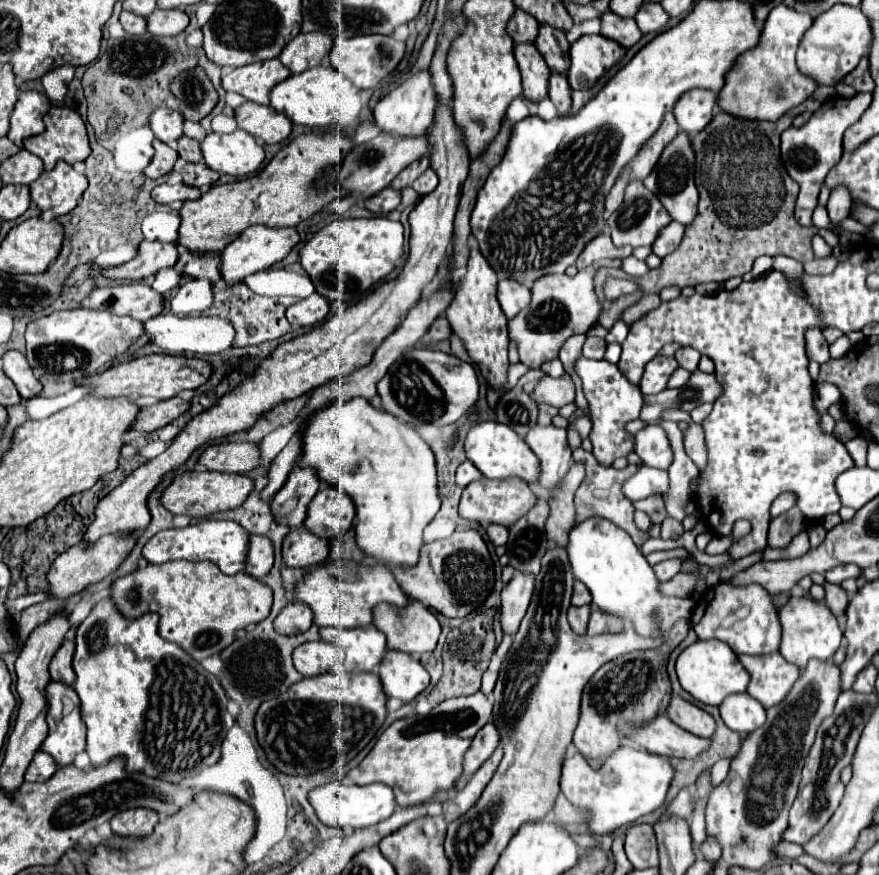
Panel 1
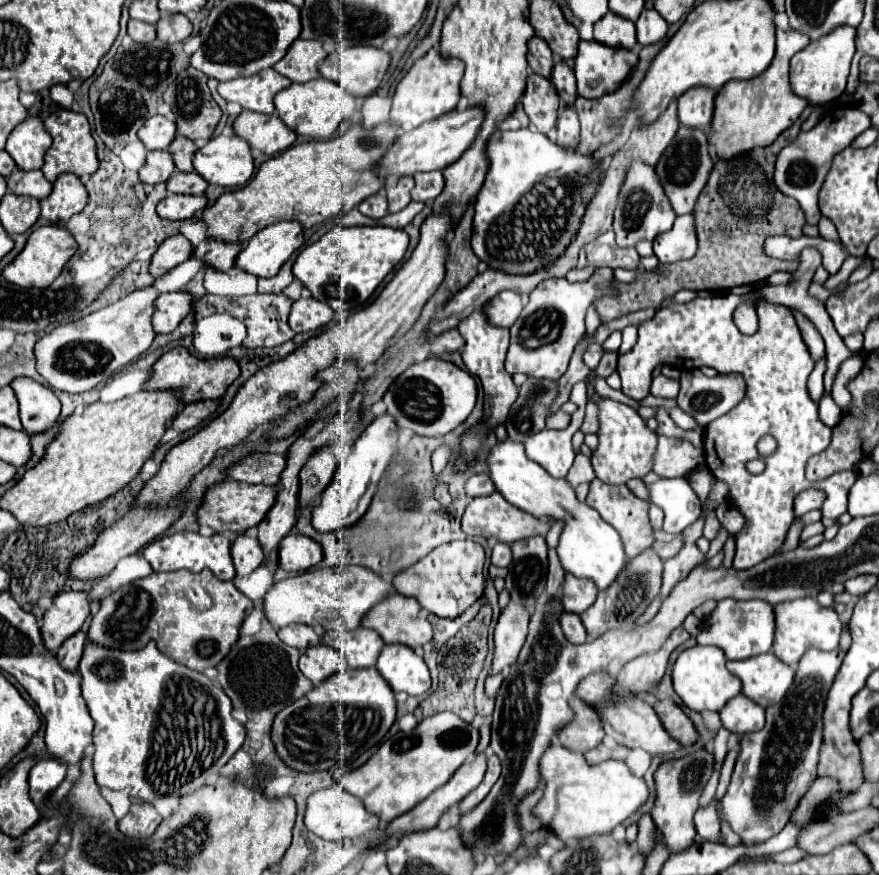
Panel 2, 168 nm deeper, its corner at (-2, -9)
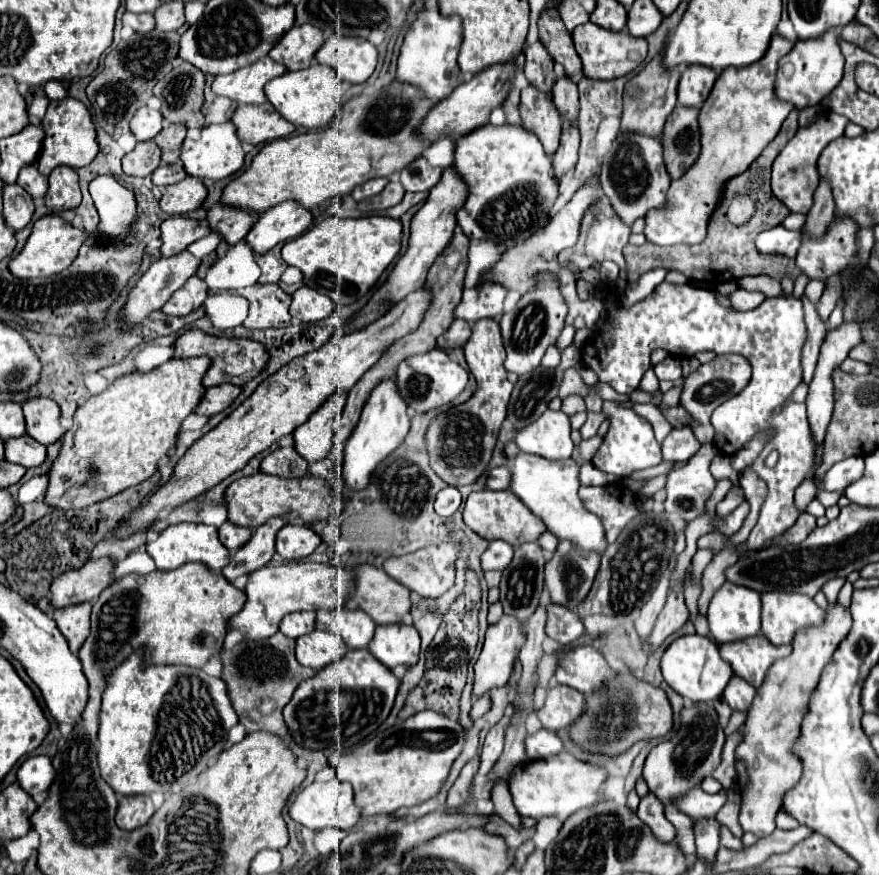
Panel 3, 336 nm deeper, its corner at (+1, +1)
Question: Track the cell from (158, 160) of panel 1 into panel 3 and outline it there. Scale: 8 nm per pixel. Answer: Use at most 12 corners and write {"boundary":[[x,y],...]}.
{"boundary":[[155,141],[137,143],[123,157],[123,171],[147,177],[161,163]]}

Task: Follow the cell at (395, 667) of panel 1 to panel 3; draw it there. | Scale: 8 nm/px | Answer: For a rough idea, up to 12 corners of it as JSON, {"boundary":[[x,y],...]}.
{"boundary":[[413,625],[377,627],[369,651],[389,669],[419,659]]}

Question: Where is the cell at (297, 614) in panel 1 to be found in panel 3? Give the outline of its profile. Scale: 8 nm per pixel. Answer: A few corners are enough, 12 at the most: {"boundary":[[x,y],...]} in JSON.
{"boundary":[[315,611],[289,613],[279,631],[299,639],[315,629]]}

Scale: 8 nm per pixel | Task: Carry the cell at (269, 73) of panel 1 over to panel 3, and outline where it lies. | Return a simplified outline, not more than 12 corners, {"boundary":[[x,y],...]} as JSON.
{"boundary":[[271,57],[215,77],[213,93],[239,105],[267,101],[265,83],[285,71]]}

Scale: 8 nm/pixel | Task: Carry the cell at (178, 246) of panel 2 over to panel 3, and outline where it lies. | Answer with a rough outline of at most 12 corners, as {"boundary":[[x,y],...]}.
{"boundary":[[169,217],[161,225],[161,255],[171,257],[209,235],[191,217]]}

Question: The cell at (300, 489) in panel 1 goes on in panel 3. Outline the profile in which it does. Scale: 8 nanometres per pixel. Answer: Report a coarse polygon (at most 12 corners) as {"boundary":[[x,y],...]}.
{"boundary":[[335,391],[293,431],[295,449],[309,463],[331,449],[333,421],[347,403]]}

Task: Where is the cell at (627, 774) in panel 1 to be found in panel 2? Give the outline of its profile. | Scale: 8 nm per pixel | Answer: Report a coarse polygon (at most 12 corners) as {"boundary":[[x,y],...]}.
{"boundary":[[554,743],[534,813],[562,841],[612,833],[650,797],[622,763]]}

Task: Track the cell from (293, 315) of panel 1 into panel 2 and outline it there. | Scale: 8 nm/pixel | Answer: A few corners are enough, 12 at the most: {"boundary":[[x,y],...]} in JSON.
{"boundary":[[316,299],[292,305],[290,327],[296,333],[316,331],[334,311]]}

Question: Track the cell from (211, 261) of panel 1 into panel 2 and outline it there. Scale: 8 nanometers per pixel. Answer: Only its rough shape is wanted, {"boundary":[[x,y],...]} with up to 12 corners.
{"boundary":[[204,239],[192,257],[226,273],[240,245]]}

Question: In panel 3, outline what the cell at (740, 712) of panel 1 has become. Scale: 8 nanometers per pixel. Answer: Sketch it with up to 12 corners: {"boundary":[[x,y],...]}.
{"boundary":[[731,677],[723,699],[735,711],[747,711],[755,689],[743,677]]}

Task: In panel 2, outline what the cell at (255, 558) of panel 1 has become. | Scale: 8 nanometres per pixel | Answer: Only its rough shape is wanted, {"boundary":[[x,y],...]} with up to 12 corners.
{"boundary":[[256,537],[232,541],[236,577],[246,577],[266,555]]}

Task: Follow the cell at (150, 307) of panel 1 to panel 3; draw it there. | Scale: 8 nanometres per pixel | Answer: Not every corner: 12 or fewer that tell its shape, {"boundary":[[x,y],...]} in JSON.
{"boundary":[[193,275],[163,305],[167,315],[189,315],[207,299],[207,283]]}

